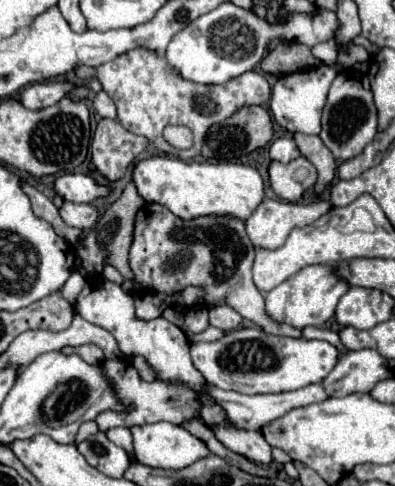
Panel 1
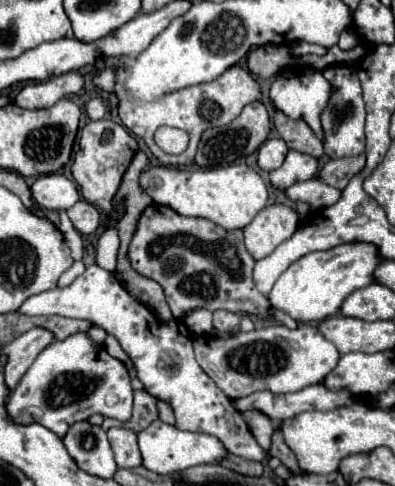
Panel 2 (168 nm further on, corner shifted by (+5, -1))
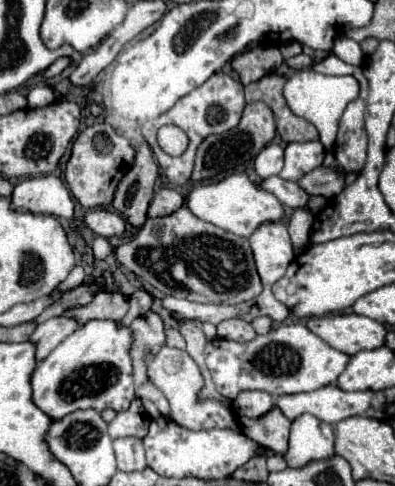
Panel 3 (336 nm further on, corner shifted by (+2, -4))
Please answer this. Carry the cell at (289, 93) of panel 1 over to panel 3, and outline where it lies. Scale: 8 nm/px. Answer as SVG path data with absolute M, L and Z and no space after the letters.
M314 70L296 72L292 78L288 78L288 82L284 86L284 98L290 106L290 110L296 116L306 118L308 122L312 122L318 128L320 140L326 150L332 150L336 132L338 132L338 120L340 120L346 104L358 98L358 92L360 92L360 86L354 76L326 76L326 74L318 74Z

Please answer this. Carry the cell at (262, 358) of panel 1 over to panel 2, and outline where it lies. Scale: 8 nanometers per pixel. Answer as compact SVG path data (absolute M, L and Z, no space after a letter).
M271 323L249 333L237 333L229 339L203 335L193 339L193 347L201 369L229 399L251 395L257 389L291 393L315 383L323 383L327 373L331 373L339 361L337 347L327 341L317 327L303 323L295 331L287 329L285 325Z

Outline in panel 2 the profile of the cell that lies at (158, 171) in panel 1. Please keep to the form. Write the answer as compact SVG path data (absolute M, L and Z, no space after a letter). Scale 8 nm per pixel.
M243 163L219 165L219 169L171 169L151 167L139 177L141 189L159 205L167 205L185 217L205 217L229 231L243 229L267 205L267 185L257 171Z

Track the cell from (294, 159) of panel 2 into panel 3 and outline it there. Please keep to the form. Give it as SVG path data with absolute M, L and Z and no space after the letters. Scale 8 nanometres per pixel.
M320 140L310 142L290 142L284 152L284 168L280 178L298 180L324 162L324 146Z

